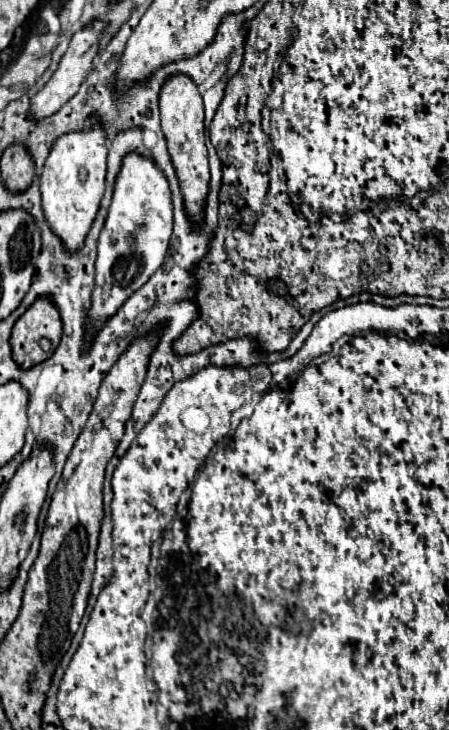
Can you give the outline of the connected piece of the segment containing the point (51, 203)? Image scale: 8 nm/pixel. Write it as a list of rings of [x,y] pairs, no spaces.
[[[97,123],[93,131],[73,131],[63,135],[53,145],[41,175],[41,209],[49,229],[63,241],[63,247],[75,253],[83,247],[91,223],[97,215],[99,203],[105,193],[105,161],[107,137],[105,129]]]

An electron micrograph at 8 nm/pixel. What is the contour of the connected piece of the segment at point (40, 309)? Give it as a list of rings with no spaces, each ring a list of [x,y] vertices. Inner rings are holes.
[[[41,297],[29,307],[27,313],[23,313],[19,317],[19,321],[13,327],[13,333],[11,333],[13,361],[21,369],[31,369],[31,367],[43,363],[45,359],[49,359],[55,353],[55,349],[59,347],[59,341],[61,341],[61,317],[57,315],[57,307],[53,307],[53,303],[49,303],[49,299]]]

